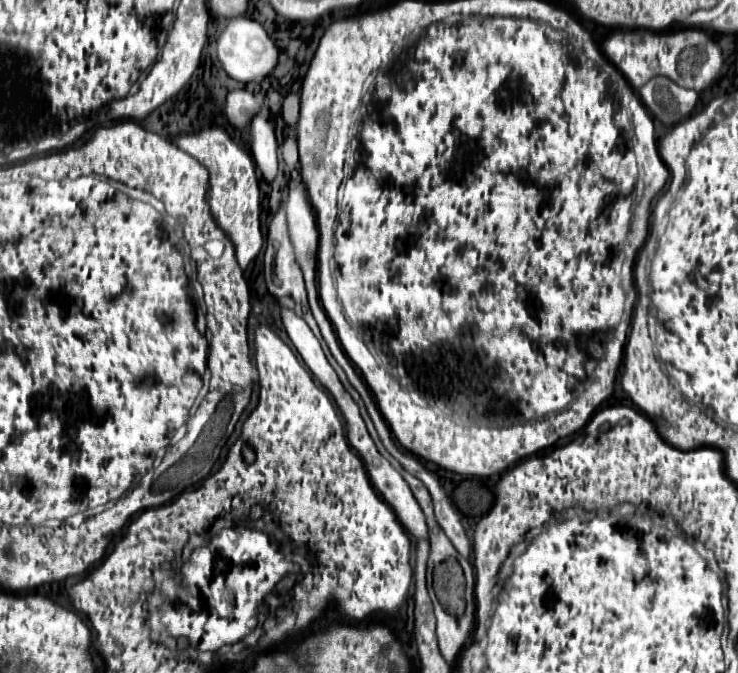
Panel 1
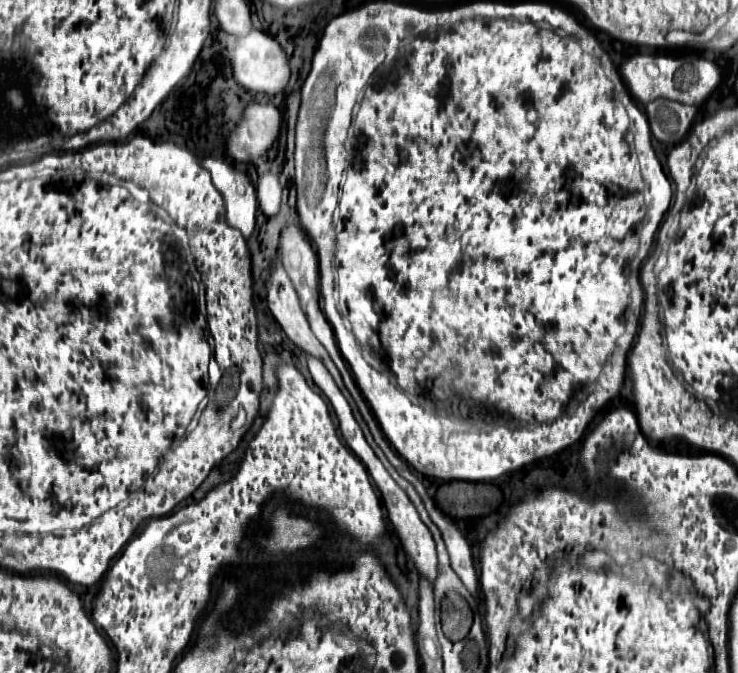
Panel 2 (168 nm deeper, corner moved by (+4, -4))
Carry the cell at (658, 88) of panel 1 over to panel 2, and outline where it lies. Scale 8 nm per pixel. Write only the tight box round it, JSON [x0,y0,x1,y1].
[645,99,697,145]

